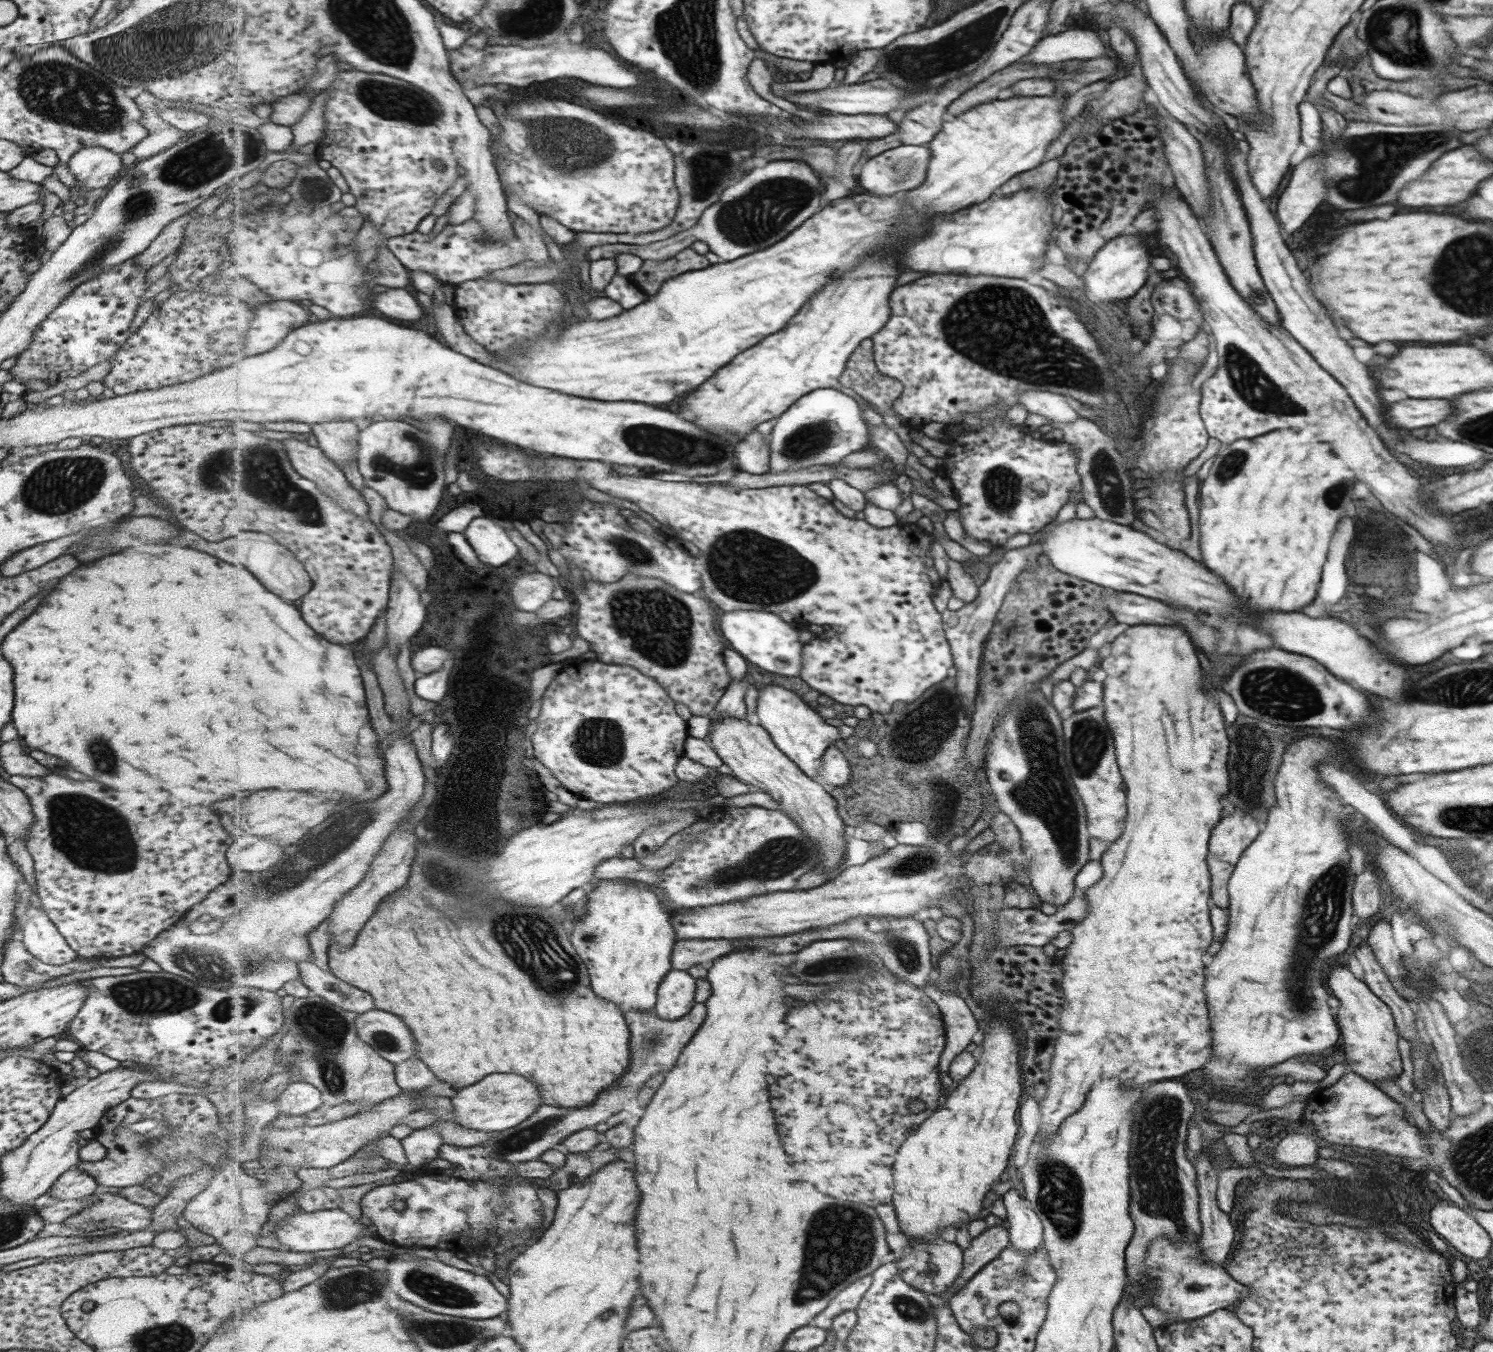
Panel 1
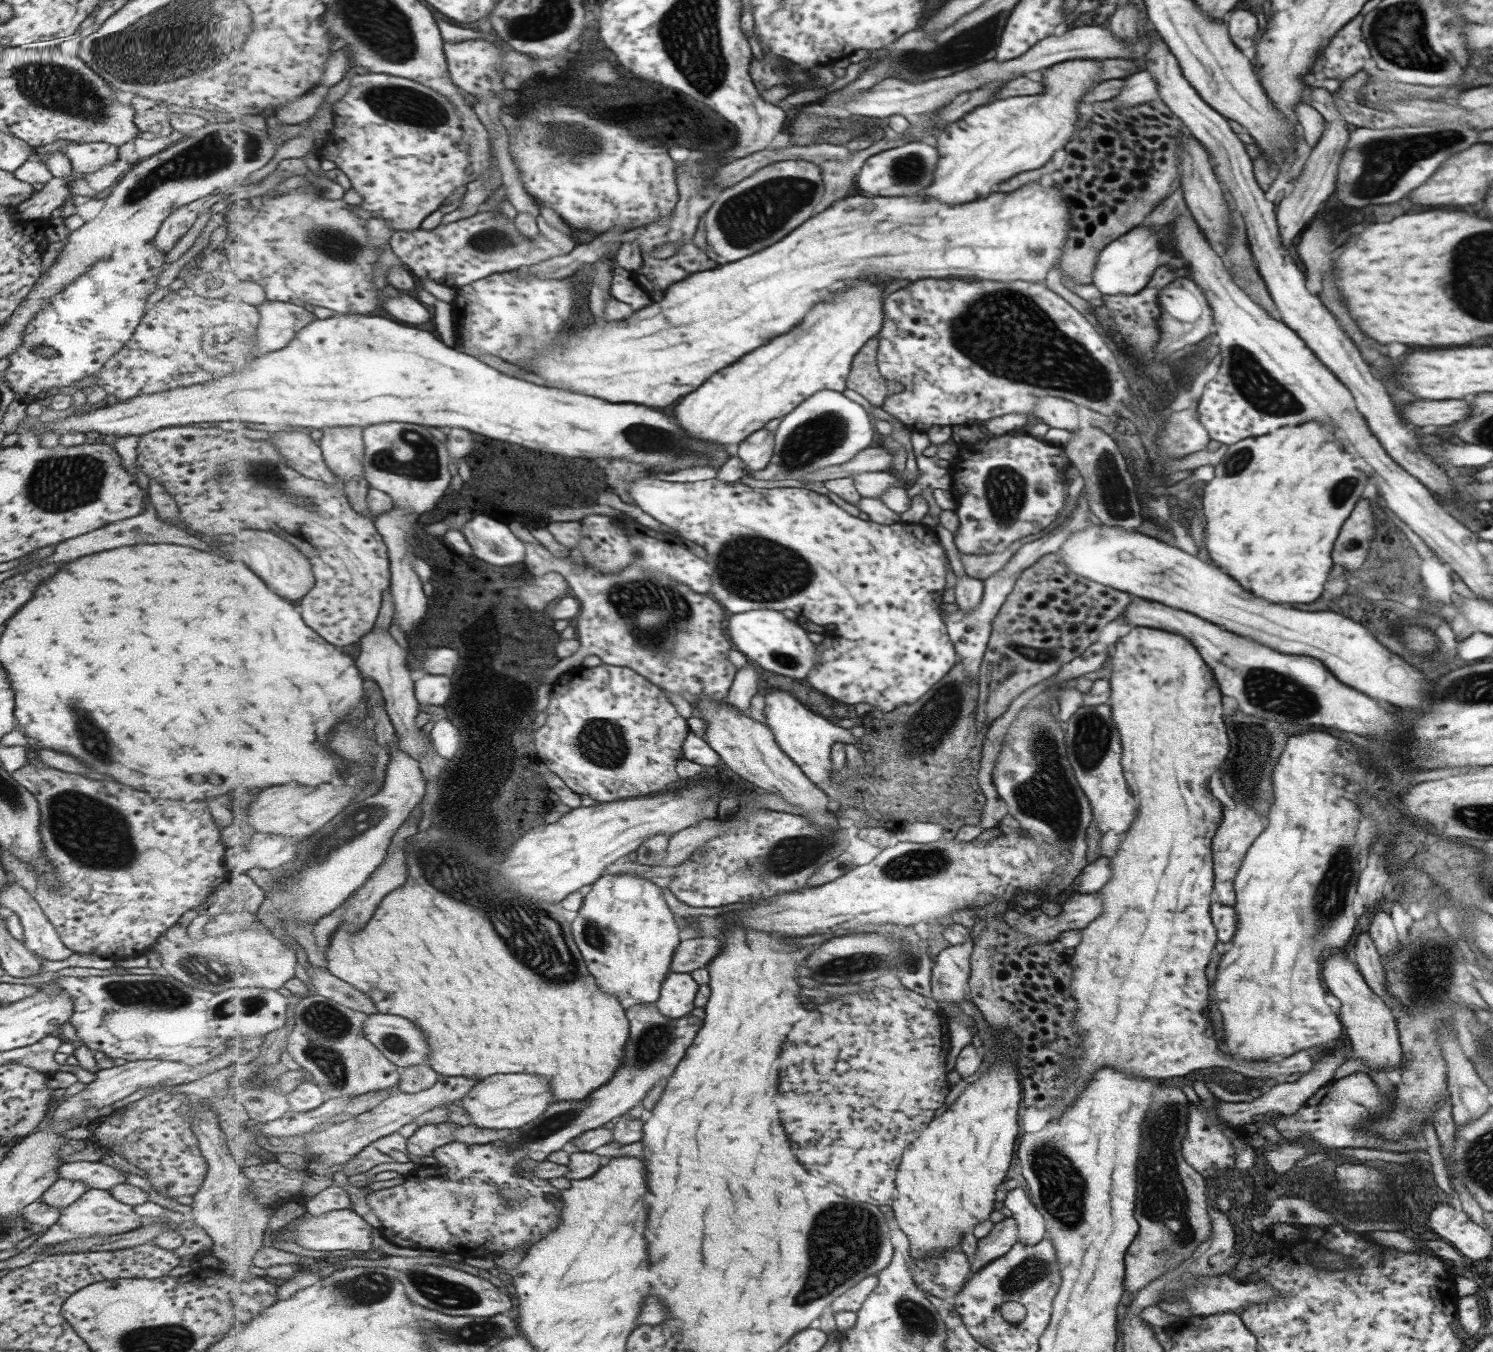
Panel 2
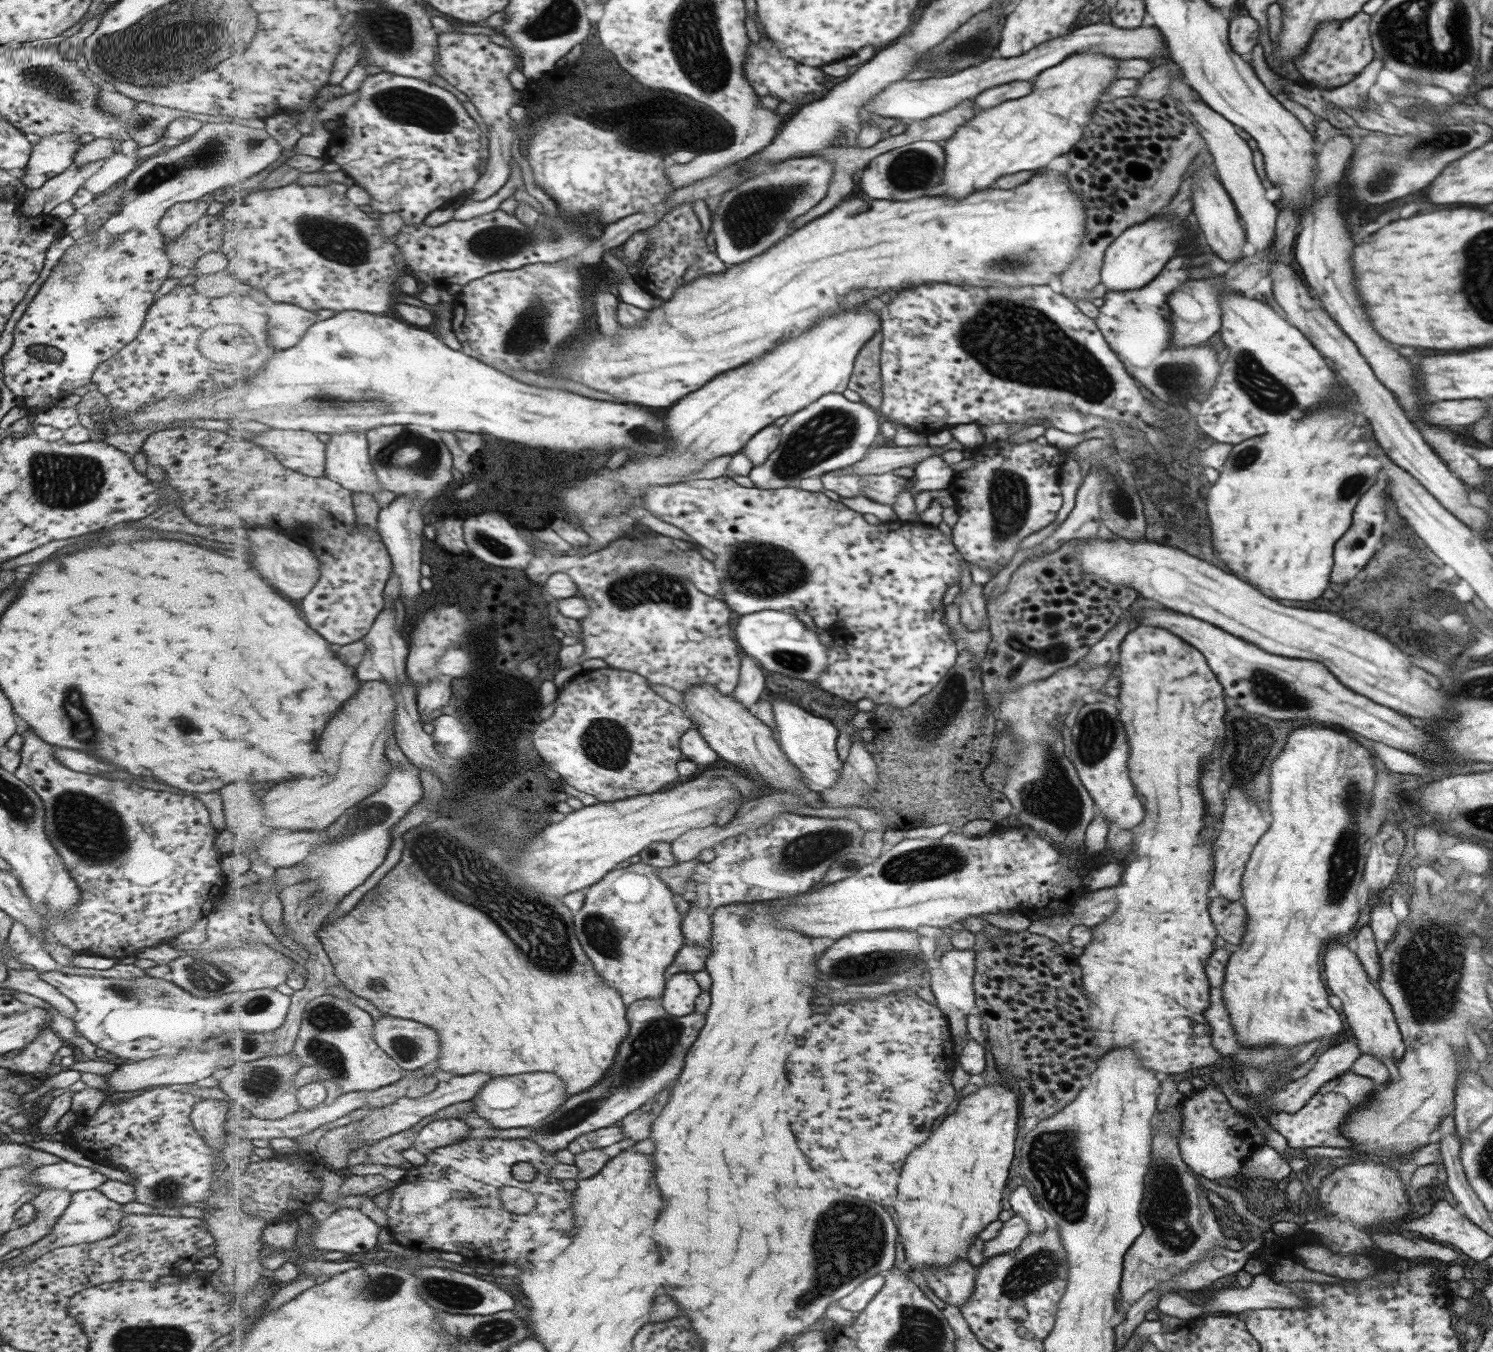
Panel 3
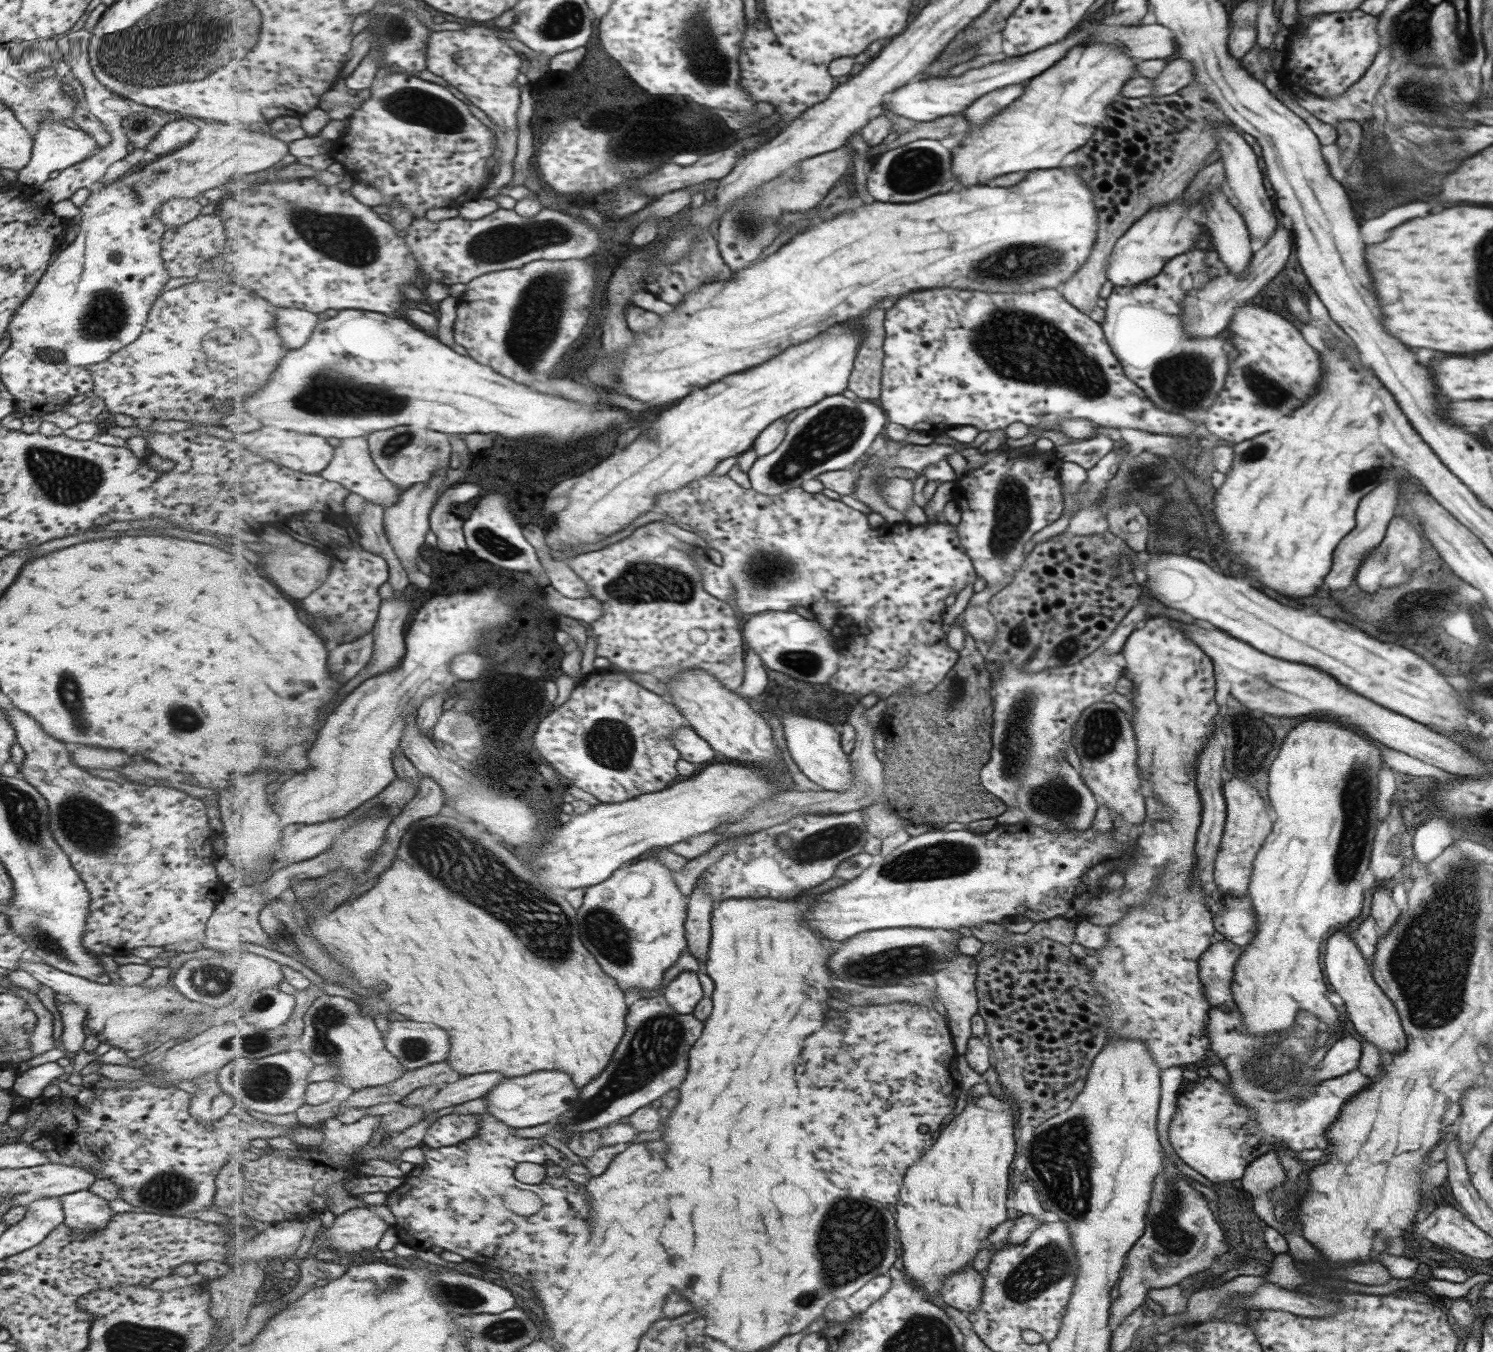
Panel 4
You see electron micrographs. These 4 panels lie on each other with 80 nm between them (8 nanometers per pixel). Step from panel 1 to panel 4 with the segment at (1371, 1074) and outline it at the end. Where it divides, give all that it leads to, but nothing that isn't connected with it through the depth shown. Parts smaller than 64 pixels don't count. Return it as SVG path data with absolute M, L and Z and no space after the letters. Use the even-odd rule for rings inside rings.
M1341 930L1335 932L1327 943L1324 952L1324 973L1328 976L1331 990L1342 998L1343 1007L1354 1029L1378 1051L1383 1050L1390 1054L1403 1051L1407 1044L1407 1034L1400 1023L1399 1013L1373 980L1371 967L1356 943Z

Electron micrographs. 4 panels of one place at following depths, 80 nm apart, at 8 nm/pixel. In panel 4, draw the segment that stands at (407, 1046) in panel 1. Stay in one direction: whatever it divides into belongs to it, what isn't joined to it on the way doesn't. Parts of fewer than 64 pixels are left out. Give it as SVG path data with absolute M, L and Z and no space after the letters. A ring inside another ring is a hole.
M398 1017L389 1021L384 1041L407 1070L447 1060L451 1050L447 1030L437 1024L420 1023L408 1018Z

